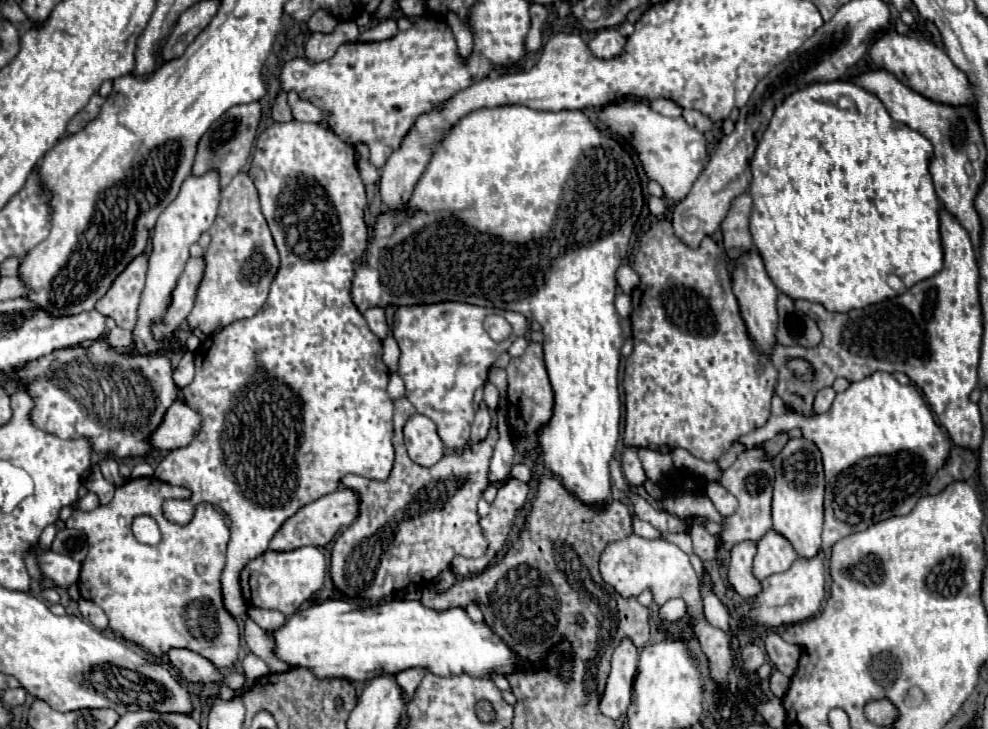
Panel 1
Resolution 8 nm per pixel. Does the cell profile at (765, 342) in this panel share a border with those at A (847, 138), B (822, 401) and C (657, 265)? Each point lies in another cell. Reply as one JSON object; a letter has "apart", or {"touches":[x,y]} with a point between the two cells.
{"A":{"touches":[766,270]},"B":"apart","C":{"touches":[742,317]}}

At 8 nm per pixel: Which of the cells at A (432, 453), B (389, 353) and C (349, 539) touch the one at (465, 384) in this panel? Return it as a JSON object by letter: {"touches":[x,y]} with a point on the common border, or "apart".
{"A":{"touches":[436,426]},"B":{"touches":[399,351]},"C":{"touches":[412,404]}}

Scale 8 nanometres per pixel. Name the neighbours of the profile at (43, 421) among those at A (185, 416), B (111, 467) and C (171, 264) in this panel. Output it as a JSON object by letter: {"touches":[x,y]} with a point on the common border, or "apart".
{"A":{"touches":[159,425]},"B":{"touches":[112,456]},"C":{"touches":[146,353]}}

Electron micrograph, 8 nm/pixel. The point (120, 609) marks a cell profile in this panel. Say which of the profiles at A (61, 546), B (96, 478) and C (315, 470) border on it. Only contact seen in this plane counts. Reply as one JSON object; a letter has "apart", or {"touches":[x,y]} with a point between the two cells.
{"A":{"touches":[85,538]},"B":{"touches":[110,500]},"C":{"touches":[225,554]}}

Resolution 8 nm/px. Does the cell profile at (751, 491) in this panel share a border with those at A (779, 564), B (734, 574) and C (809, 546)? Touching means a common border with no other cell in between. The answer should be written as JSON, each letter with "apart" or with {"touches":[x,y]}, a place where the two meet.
{"A":{"touches":[763,535]},"B":{"touches":[742,542]},"C":{"touches":[771,493]}}

